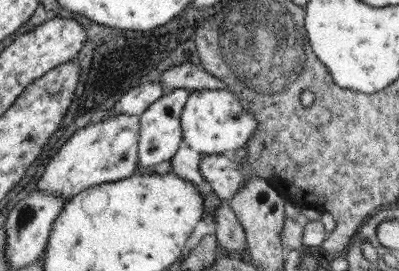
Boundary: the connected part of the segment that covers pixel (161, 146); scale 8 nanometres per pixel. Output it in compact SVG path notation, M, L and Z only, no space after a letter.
M178 88L178 90L170 90L168 94L164 94L160 100L156 100L152 106L148 106L142 114L140 114L140 140L138 140L138 168L152 168L152 166L160 166L162 162L170 162L176 152L180 150L178 144L180 138L180 126L182 126L182 116L180 112L184 112L186 106L186 96L188 90Z

